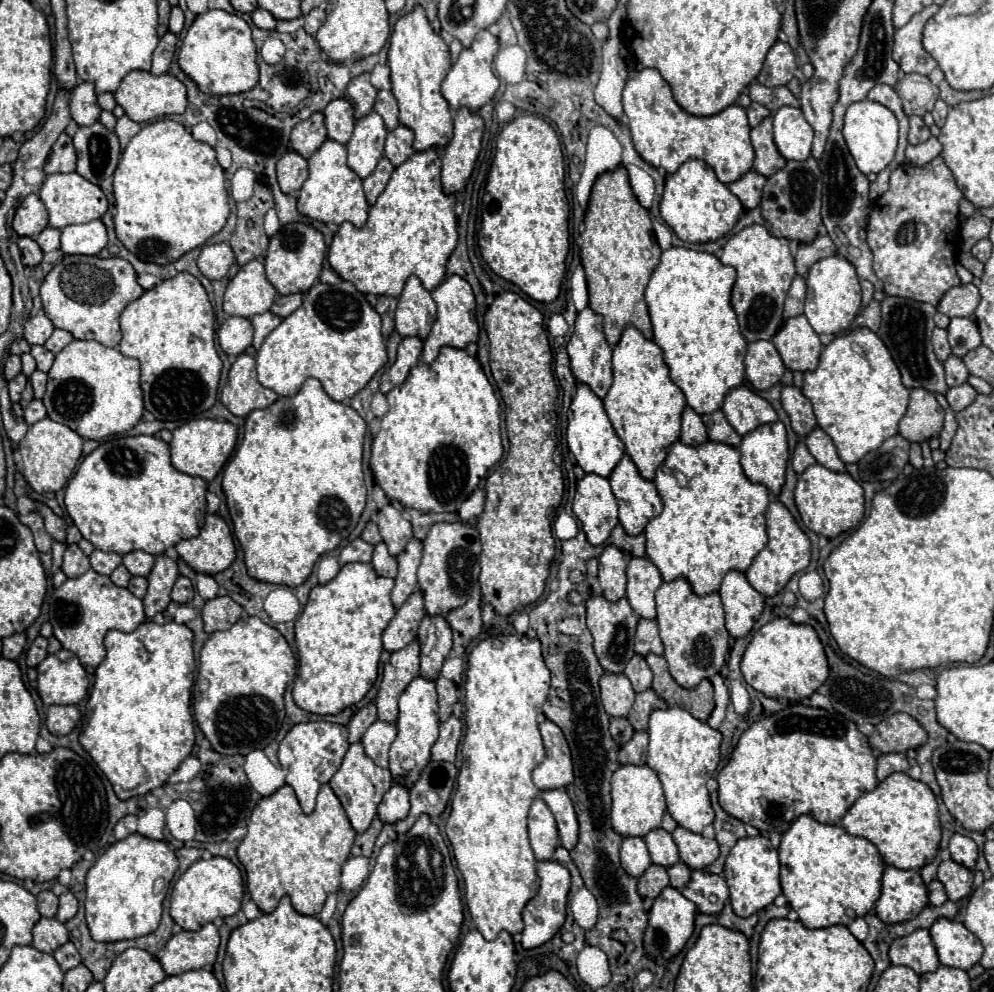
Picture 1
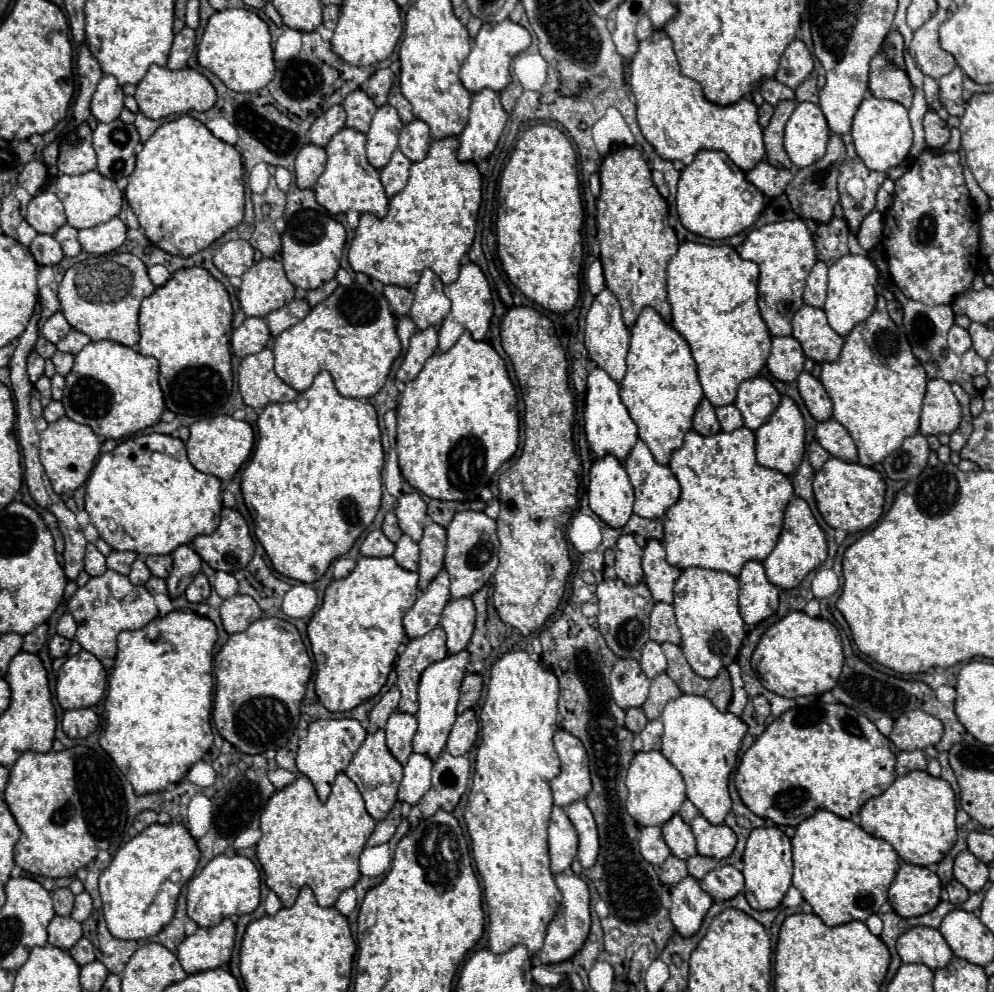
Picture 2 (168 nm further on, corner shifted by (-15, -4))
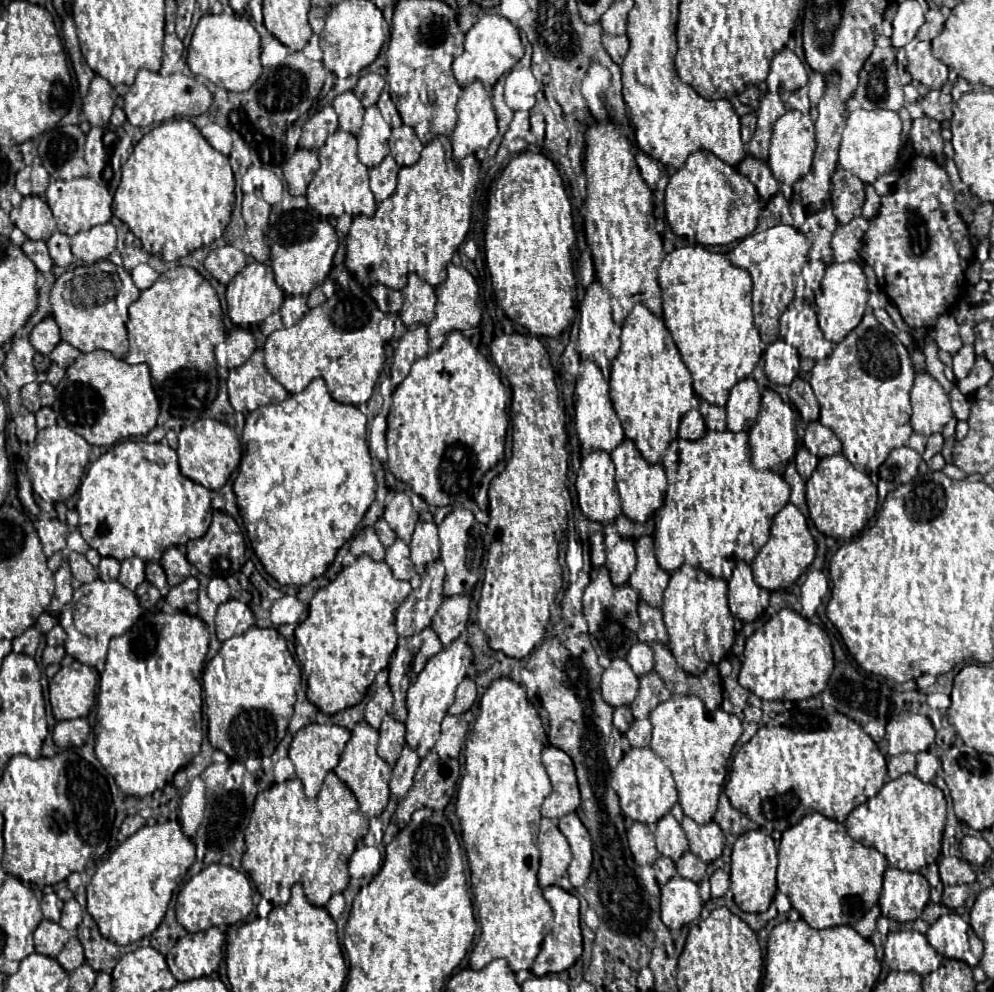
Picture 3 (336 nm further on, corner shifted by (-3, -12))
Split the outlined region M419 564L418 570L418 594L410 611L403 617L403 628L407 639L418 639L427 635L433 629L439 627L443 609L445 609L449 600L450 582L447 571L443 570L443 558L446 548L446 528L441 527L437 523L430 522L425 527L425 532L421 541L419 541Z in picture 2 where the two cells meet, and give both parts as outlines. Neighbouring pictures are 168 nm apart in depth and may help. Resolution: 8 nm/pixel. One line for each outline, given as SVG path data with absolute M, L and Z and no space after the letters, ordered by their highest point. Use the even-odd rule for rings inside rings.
M430 522L419 541L418 589L419 592L427 590L431 580L443 570L443 558L446 548L446 528L437 523Z
M441 570L431 580L426 591L420 592L415 605L403 617L403 628L407 639L418 639L439 627L443 609L451 600L448 573Z

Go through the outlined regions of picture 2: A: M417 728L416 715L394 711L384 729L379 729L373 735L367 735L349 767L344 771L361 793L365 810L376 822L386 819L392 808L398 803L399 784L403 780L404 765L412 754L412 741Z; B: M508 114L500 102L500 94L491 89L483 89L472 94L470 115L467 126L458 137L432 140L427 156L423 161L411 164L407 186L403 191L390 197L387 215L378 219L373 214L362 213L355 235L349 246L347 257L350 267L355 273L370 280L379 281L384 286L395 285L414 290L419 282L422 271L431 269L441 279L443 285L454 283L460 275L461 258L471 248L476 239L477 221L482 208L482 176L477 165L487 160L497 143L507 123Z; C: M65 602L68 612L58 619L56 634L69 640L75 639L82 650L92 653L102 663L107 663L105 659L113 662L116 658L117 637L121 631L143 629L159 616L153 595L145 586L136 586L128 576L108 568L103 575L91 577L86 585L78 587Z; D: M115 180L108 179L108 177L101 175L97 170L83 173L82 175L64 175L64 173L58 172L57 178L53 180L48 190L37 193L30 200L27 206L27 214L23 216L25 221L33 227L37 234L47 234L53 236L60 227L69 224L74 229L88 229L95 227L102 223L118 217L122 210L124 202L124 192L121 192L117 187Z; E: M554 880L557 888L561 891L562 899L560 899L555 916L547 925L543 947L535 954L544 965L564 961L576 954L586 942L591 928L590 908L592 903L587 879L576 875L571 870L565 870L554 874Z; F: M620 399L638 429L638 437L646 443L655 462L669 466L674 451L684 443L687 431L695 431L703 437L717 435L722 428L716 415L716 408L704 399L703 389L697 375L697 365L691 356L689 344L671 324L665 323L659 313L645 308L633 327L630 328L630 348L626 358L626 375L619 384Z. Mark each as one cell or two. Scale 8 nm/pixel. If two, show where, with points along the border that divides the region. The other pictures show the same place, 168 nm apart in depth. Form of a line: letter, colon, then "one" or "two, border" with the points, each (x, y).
A: two, border (384, 729), (386, 748), (403, 766)
B: two, border (458, 137), (456, 156), (460, 160), (472, 162), (476, 166)
C: two, border (67, 612), (72, 616), (76, 625), (74, 638)
D: two, border (49, 189), (61, 203), (67, 223)
E: one
F: two, border (703, 398), (693, 413), (692, 429)

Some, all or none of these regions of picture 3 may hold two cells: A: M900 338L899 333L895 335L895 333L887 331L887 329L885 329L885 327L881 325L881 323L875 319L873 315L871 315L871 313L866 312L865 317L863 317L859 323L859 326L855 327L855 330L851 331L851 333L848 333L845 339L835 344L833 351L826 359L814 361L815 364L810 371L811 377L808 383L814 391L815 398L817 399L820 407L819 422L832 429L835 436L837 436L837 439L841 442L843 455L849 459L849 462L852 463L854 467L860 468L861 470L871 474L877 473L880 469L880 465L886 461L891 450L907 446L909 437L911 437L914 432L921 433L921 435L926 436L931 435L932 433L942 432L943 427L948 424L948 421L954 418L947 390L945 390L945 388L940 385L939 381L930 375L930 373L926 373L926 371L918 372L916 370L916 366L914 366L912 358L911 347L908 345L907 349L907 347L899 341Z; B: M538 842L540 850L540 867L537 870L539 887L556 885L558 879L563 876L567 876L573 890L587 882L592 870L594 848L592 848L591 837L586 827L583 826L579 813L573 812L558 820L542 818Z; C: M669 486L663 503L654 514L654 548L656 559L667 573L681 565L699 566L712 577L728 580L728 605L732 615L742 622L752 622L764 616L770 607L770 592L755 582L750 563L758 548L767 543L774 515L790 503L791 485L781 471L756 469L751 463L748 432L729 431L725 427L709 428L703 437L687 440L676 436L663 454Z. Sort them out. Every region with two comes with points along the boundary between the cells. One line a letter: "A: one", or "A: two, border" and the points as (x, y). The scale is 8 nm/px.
A: two, border (917, 371), (909, 392), (911, 410), (909, 421), (913, 432)
B: two, border (558, 819), (558, 828), (566, 840), (571, 854), (566, 875)
C: two, border (749, 563), (740, 560), (734, 566), (729, 579)

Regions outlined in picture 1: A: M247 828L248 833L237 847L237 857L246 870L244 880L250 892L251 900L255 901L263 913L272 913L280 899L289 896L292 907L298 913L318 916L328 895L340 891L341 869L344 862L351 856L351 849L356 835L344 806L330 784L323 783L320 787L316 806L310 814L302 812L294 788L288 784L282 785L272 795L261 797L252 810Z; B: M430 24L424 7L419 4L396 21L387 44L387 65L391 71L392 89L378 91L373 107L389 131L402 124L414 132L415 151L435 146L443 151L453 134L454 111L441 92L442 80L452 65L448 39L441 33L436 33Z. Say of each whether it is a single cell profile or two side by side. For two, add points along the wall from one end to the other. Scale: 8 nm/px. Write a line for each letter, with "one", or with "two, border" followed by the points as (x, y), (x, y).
A: one
B: two, border (391, 90), (390, 92), (398, 108), (399, 123)

